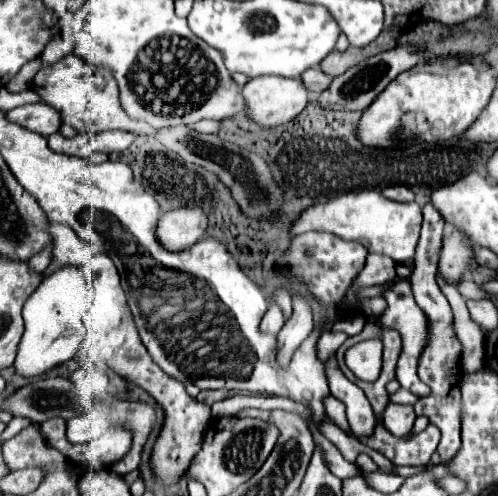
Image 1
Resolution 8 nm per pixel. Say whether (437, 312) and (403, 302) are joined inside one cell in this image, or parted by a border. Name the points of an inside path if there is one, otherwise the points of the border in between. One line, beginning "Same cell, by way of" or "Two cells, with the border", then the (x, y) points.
Two cells, with the border (409, 279), (416, 304), (424, 311), (430, 325), (427, 344), (420, 354), (417, 365), (418, 376), (424, 384), (429, 386), (429, 392)

